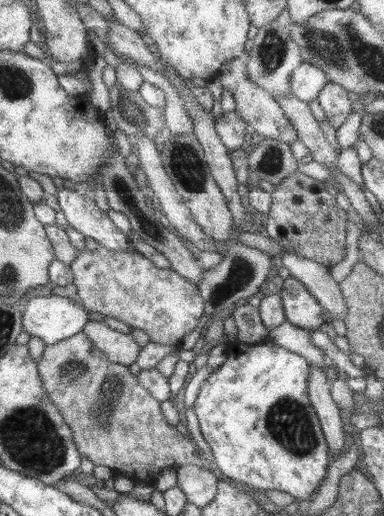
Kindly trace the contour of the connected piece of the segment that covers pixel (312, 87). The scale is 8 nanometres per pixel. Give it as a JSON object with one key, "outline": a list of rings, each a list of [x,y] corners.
{"outline":[[[305,62],[291,73],[289,86],[290,92],[299,101],[309,103],[319,96],[319,93],[327,83],[325,71]]]}

